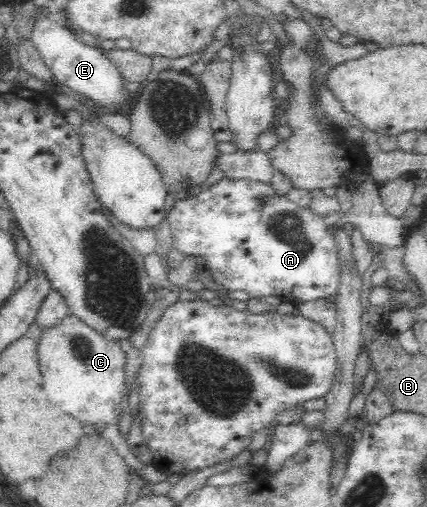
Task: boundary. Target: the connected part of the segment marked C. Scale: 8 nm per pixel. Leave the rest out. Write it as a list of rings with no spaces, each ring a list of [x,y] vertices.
[[[71,312],[55,324],[41,326],[41,330],[36,347],[43,390],[49,402],[61,406],[63,412],[71,414],[83,424],[91,422],[95,432],[102,432],[108,425],[116,423],[122,412],[125,367],[131,362],[129,355],[121,350],[119,340],[105,338]]]

